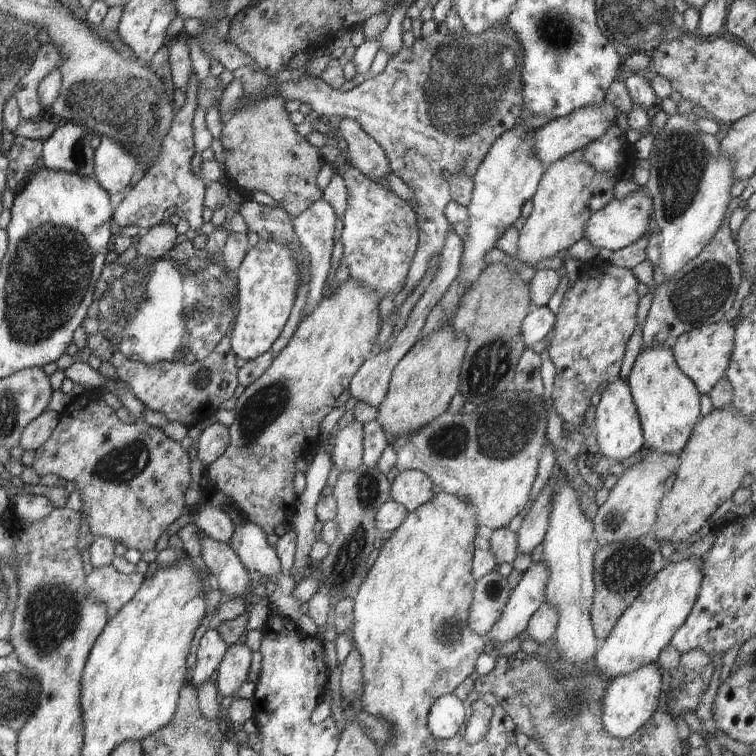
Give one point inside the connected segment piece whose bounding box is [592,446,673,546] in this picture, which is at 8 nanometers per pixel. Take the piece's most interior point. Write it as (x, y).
(630, 511)

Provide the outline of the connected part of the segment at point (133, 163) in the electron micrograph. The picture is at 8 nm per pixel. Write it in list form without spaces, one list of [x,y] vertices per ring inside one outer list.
[[[103,136],[99,146],[95,148],[94,160],[92,178],[96,179],[108,194],[120,194],[120,192],[124,192],[126,187],[130,186],[130,180],[132,180],[138,164],[136,157],[130,151],[125,151],[120,143]]]

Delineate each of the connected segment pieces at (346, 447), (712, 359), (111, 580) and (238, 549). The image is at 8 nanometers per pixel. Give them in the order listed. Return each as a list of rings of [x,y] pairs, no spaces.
[[[354,419],[336,433],[331,459],[339,471],[355,471],[363,463],[363,424]]]
[[[724,318],[714,324],[703,324],[700,328],[685,332],[677,339],[670,341],[673,355],[680,370],[692,380],[701,395],[709,394],[716,382],[725,376],[733,353],[735,320],[727,321]]]
[[[111,564],[93,568],[87,575],[87,593],[98,602],[105,604],[109,620],[139,591],[145,576],[140,573],[125,575]]]
[[[240,519],[239,525],[233,528],[230,542],[232,550],[245,566],[275,579],[282,573],[281,560],[266,538],[267,535],[257,524]]]

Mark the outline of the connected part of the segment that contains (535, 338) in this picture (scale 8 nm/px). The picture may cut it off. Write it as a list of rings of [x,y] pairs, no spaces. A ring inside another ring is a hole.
[[[548,305],[533,307],[528,316],[522,321],[521,335],[526,346],[536,348],[545,336],[555,327],[555,315]]]

